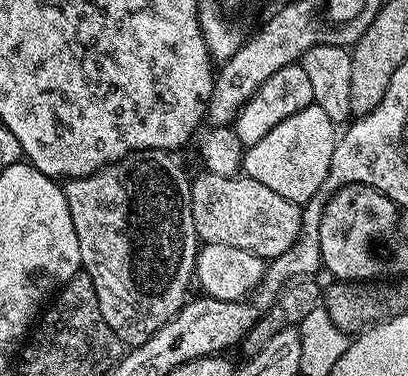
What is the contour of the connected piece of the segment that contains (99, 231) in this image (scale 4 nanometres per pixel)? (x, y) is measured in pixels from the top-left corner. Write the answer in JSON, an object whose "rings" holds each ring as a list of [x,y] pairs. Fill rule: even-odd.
{"rings":[[[138,149],[135,153],[128,153],[126,157],[122,157],[114,165],[106,165],[104,169],[99,169],[84,177],[70,178],[63,185],[63,194],[69,203],[69,215],[73,215],[73,227],[77,231],[77,243],[81,247],[82,268],[91,277],[93,287],[97,291],[97,303],[101,303],[101,315],[105,315],[105,323],[109,323],[109,327],[113,327],[119,340],[127,347],[145,343],[157,330],[165,327],[165,323],[172,321],[180,307],[189,300],[187,284],[192,284],[193,281],[196,252],[201,241],[195,234],[194,219],[191,214],[192,182],[189,180],[189,176],[187,177],[186,171],[171,157],[174,156],[170,152],[161,149]]]}

